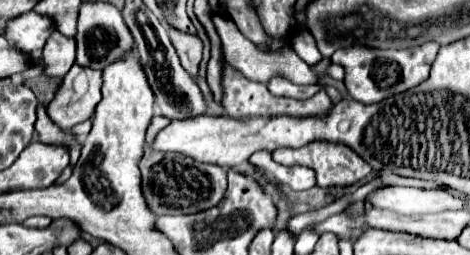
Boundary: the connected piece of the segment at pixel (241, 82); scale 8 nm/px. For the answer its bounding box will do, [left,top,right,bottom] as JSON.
[221,65,331,117]

